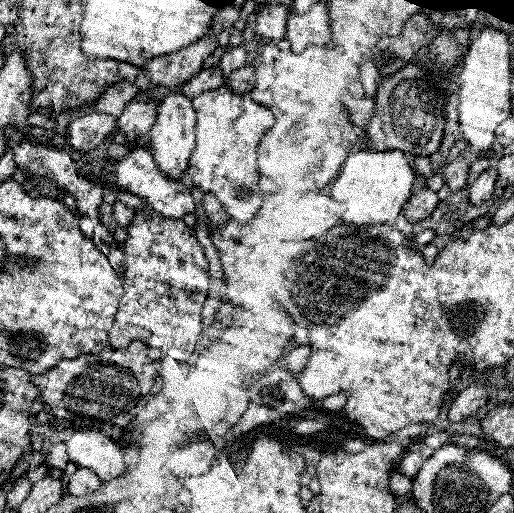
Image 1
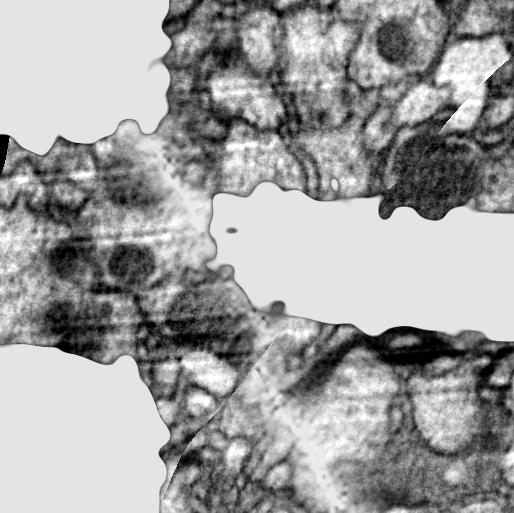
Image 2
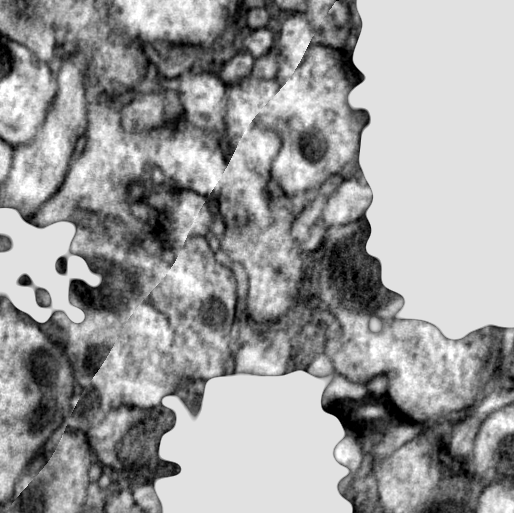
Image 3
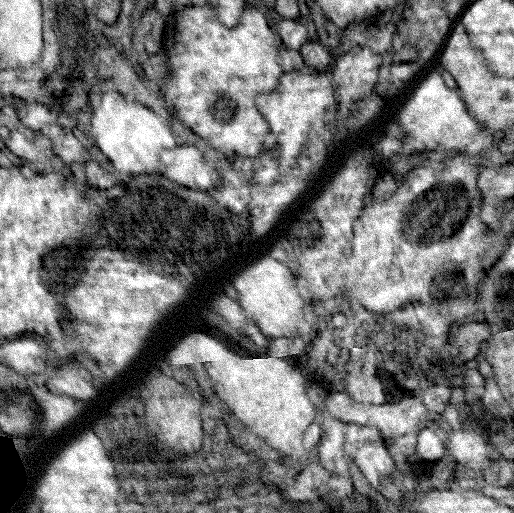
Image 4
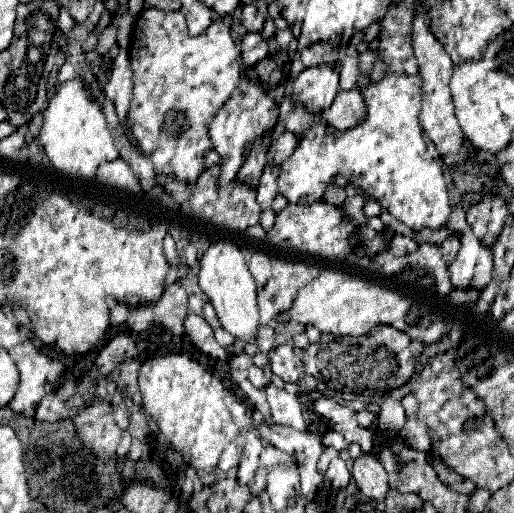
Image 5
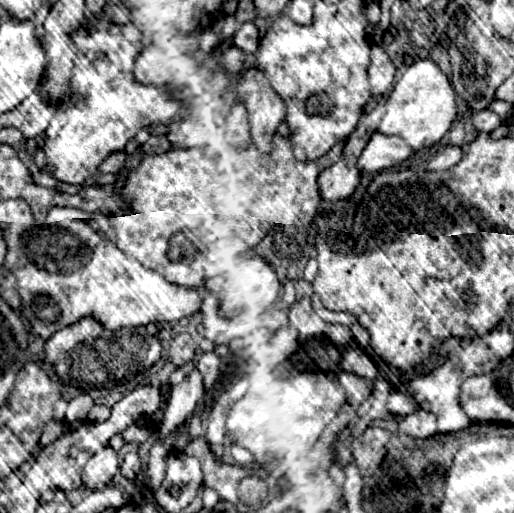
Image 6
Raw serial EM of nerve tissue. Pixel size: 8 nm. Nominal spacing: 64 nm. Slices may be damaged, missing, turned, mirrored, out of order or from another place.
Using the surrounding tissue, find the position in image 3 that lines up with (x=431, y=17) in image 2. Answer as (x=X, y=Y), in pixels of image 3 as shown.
(x=352, y=117)

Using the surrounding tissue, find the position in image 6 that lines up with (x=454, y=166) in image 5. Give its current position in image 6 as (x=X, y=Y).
(x=37, y=127)

